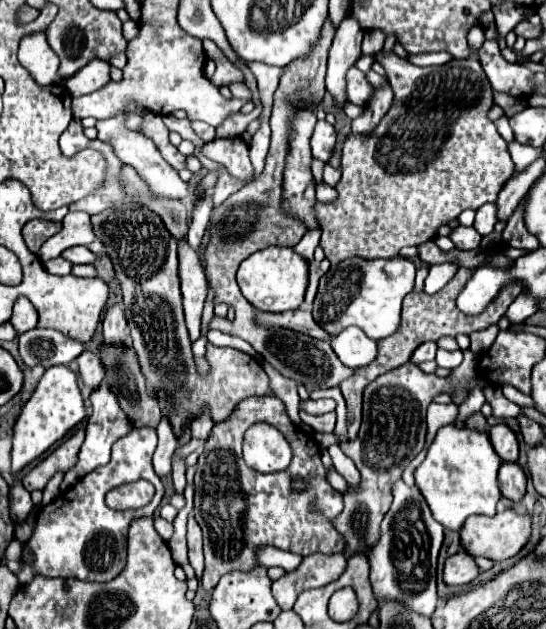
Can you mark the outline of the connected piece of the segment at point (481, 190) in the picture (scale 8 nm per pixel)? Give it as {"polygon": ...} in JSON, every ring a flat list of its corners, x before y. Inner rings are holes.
{"polygon":[[385,50,377,52,375,60,385,68,387,82,395,86,393,104,371,134,351,132,345,138,340,166,343,170,337,186,339,198,333,204,317,202,315,206,323,230,321,246,331,264,353,256,365,260,395,258,403,246,419,246,431,240,439,226,449,224,463,210,477,210,487,202,495,202,503,184,515,174,515,164,507,154,505,140,487,118,487,112,495,104,493,88,475,56,427,68,413,66,395,52]]}

